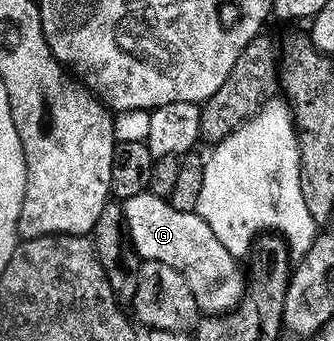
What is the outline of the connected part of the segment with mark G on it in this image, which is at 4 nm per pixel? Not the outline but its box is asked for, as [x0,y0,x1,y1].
[125,191,245,316]

